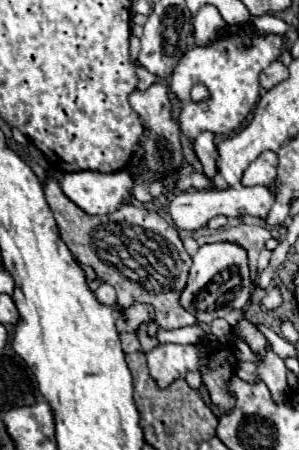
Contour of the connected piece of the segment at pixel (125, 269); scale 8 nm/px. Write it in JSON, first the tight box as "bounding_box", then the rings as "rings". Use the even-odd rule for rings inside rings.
{"bounding_box":[44,170,196,330],"rings":[[[54,170],[52,178],[44,182],[44,194],[54,214],[58,234],[74,258],[84,266],[92,266],[100,280],[114,286],[118,294],[116,304],[122,306],[122,310],[136,302],[150,304],[156,312],[154,322],[160,330],[174,330],[194,324],[196,318],[178,304],[192,258],[186,254],[176,228],[172,228],[160,214],[134,204],[122,204],[122,208],[108,216],[90,216],[82,212],[82,208],[78,208],[68,196],[64,196],[60,188],[62,176],[64,172]]]}

